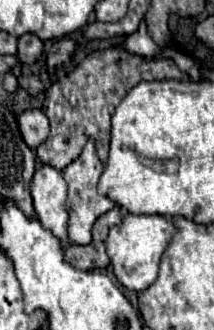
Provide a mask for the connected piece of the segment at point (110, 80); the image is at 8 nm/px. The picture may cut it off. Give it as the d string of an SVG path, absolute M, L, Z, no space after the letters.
M110 47L104 51L90 53L74 71L70 71L64 79L52 83L46 91L42 109L50 119L52 133L36 151L40 161L62 171L80 155L82 147L86 145L86 139L92 137L96 141L98 157L106 163L110 145L110 117L118 107L120 99L124 99L126 93L140 81L164 79L186 81L188 75L182 73L172 59L144 59L124 51L122 47Z

